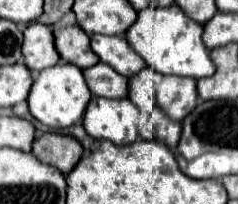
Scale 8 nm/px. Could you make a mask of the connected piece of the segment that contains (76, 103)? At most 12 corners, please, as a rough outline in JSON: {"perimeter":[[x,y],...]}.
{"perimeter":[[69,63],[43,69],[27,103],[51,129],[83,119],[91,91]]}

